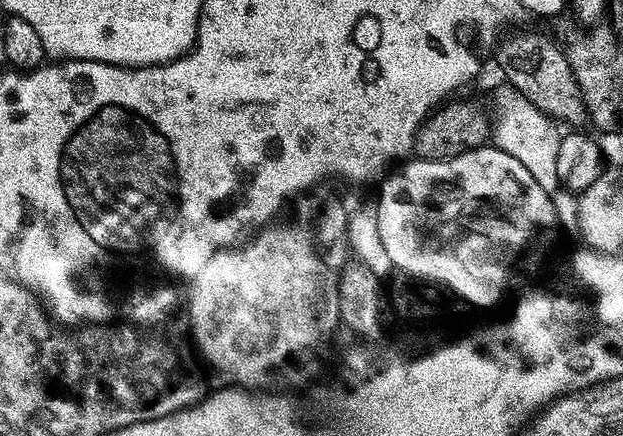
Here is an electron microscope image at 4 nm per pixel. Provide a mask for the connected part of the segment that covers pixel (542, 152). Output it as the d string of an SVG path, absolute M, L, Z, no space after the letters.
M509 84L502 87L494 94L494 114L492 110L492 142L499 150L508 152L508 156L516 156L528 172L532 172L532 180L544 188L551 196L557 195L560 190L558 173L556 172L556 152L560 152L562 134L556 125L555 119L549 118L532 100L528 100Z

